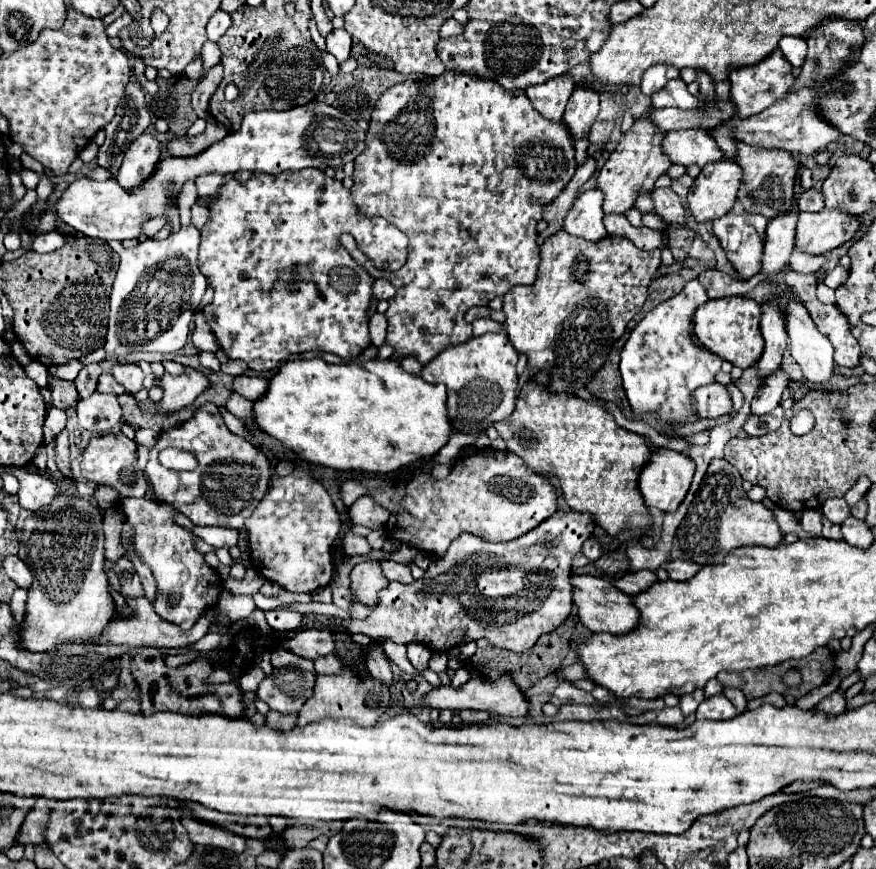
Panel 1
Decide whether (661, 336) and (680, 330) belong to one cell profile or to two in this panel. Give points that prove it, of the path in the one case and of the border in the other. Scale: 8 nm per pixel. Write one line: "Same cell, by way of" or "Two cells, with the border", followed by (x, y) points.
Same cell, by way of (670, 329)

